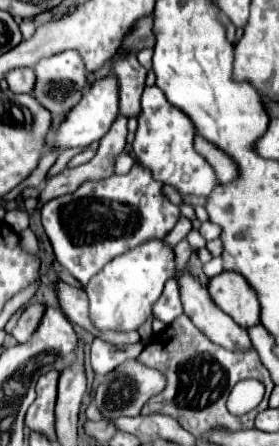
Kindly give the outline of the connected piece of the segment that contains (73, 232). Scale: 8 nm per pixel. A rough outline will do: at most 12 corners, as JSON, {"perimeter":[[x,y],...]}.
{"perimeter":[[141,165],[41,209],[83,285],[179,219]]}

